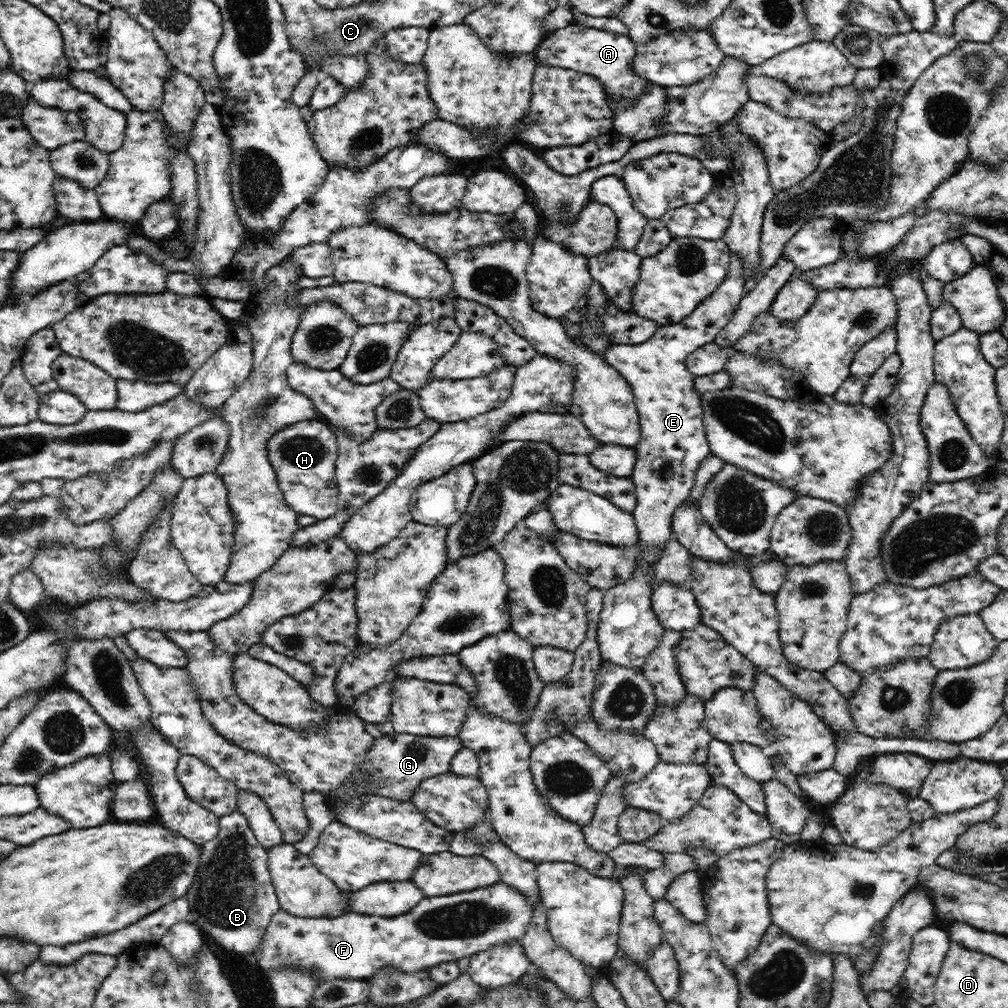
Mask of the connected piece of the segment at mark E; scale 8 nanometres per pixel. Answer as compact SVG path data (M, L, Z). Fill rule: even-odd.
M731 252L727 275L720 287L700 307L695 308L688 318L679 323L658 327L648 340L638 344L616 343L606 352L604 361L622 375L632 387L633 397L639 412L640 440L635 444L637 460L632 472L637 504L632 511L639 541L635 556L635 565L631 575L616 586L603 591L602 608L599 614L597 637L603 659L610 659L616 664L640 667L648 651L657 644L661 632L665 629L652 606L652 586L656 576L656 566L664 554L668 542L673 538L669 529L669 516L678 504L690 496L696 470L703 458L711 453L709 442L701 426L701 408L699 392L696 389L697 376L690 373L686 362L691 352L704 344L711 343L721 336L721 328L733 317L739 303L745 296L747 262L738 252Z

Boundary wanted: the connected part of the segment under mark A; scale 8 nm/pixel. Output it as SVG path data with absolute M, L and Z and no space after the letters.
M572 22L566 28L546 34L534 51L540 65L593 74L604 83L605 90L620 92L626 96L635 95L646 82L644 79L633 76L629 70L629 62L634 49L634 40L627 36L608 33L586 24Z

